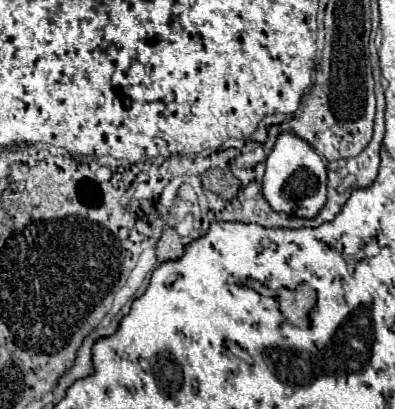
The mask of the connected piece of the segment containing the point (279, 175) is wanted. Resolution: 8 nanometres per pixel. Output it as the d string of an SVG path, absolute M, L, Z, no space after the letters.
M282 132L266 158L266 174L262 184L264 198L276 212L292 212L300 218L314 218L326 204L326 172L328 166L324 158L306 140L292 132Z

